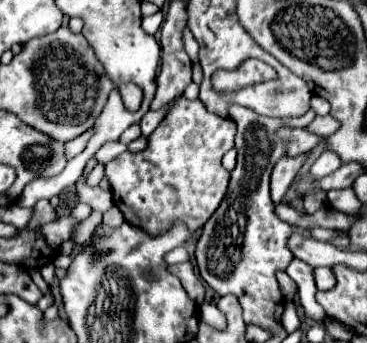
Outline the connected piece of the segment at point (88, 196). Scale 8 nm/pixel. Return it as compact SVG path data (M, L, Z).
M92 159L88 161L88 165L86 165L86 171L84 171L84 175L82 175L82 179L76 183L76 199L80 201L80 203L88 203L94 211L100 211L100 213L106 213L114 203L112 203L112 195L110 193L104 193L100 187L88 187L86 185L86 177L88 177L88 173L92 171L92 167L94 167L96 163L92 163Z

